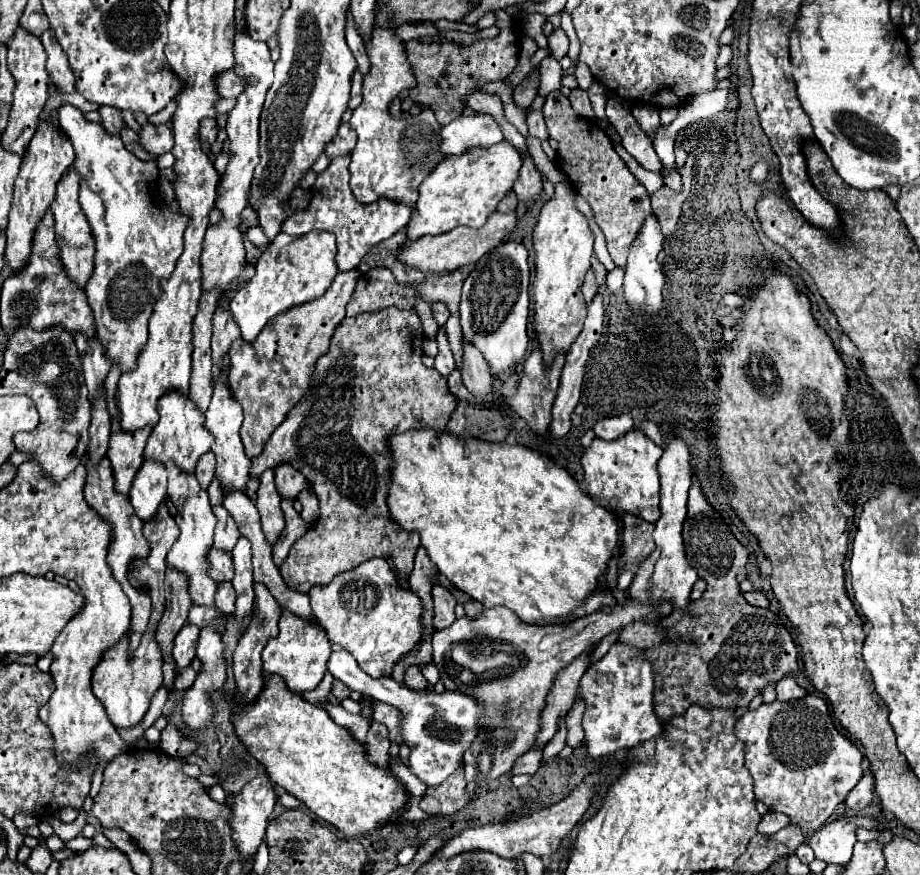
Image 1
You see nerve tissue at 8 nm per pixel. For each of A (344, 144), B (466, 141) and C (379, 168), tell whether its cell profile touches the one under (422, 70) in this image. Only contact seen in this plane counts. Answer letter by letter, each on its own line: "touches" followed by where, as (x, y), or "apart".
A: apart
B: touches (451, 120)
C: touches (410, 64)

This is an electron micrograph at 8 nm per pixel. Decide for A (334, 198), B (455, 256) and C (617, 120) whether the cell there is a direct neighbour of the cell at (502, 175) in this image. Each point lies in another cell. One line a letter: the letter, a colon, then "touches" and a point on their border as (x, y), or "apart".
A: touches (410, 218)
B: touches (452, 229)
C: apart

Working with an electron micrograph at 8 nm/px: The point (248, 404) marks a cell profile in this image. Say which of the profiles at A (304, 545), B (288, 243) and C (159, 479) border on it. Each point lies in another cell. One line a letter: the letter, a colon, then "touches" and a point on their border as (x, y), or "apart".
A: touches (306, 389)
B: touches (286, 309)
C: apart

